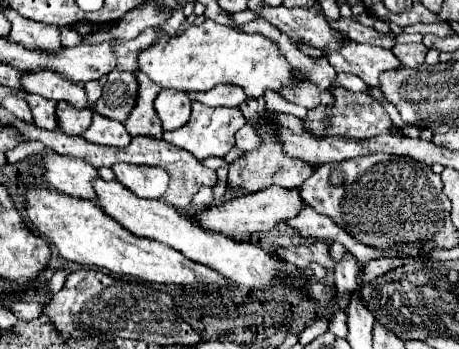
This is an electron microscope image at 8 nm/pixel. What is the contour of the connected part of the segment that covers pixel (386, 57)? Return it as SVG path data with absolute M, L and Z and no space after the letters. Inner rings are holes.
M355 41L341 49L341 53L327 55L327 59L337 73L353 73L369 87L379 87L381 73L403 67L389 49L377 49L373 45L361 45Z

